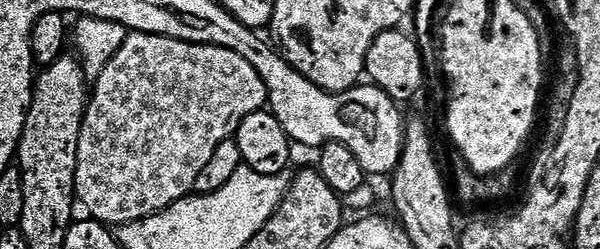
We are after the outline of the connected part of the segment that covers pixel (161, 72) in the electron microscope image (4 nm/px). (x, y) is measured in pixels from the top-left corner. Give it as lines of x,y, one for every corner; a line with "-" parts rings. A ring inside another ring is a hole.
129,33
90,90
88,111
78,136
76,202
88,209
89,219
109,228
119,228
164,210
195,191
198,175
214,156
218,144
233,137
246,116
265,109
269,102
262,76
230,48

